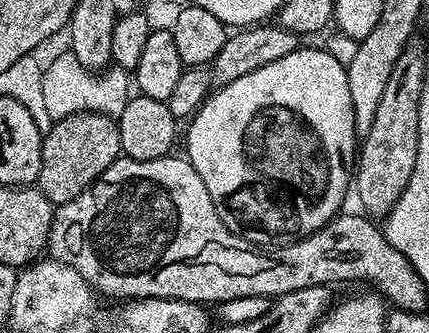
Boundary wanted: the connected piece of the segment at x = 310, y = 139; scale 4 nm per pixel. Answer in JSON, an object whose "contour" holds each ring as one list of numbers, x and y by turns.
{"contour":[[302,47,291,55,283,55,283,59,275,59,275,63,267,63,210,92,188,125,189,134,185,137,185,149,189,152,185,152,187,160,203,179,214,205,221,205,219,219,231,232,237,233,237,213,225,205,229,193,233,193,237,185,253,181,253,177,269,177,269,165,273,165,273,161,277,161,277,165,285,161,285,157,273,157,273,153,317,153,317,189,321,189,321,193,317,193,317,217,313,217,313,221,328,225,338,216,341,200,351,189,351,162,358,152,359,138,348,87,348,71,335,54,325,49]]}

